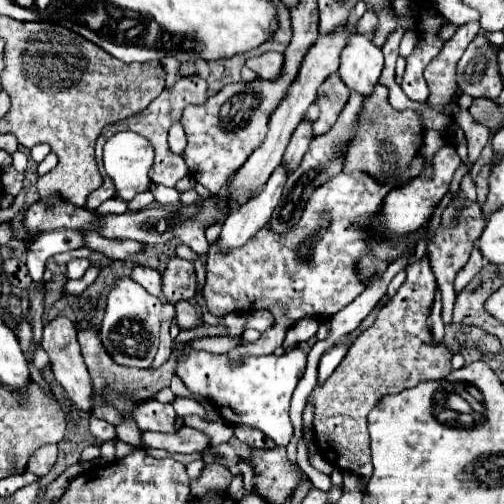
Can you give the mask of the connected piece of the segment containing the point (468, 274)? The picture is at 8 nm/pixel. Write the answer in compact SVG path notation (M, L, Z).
M474 247L474 251L470 253L468 263L466 263L466 265L458 271L458 275L456 275L456 281L454 281L454 289L456 289L456 293L458 293L464 285L468 285L470 279L472 279L472 277L480 271L480 267L484 267L484 265L486 265L486 261L484 261L480 249Z

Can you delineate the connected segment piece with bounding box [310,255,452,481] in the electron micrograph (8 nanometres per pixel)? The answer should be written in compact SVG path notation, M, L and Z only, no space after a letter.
M428 255L414 259L406 267L406 281L396 297L392 297L376 317L374 325L358 335L350 345L348 355L336 367L334 375L322 387L316 387L310 401L316 407L314 437L318 451L328 463L338 469L352 471L366 481L372 475L370 463L370 435L366 417L370 409L388 393L408 389L420 381L444 379L450 371L450 351L442 343L434 343L428 329L428 309L432 307L436 279Z

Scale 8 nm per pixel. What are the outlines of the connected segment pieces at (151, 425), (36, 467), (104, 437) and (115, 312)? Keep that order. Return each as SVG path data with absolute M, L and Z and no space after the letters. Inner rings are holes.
M144 399L132 407L132 417L136 425L144 431L162 431L172 433L176 411L172 403L158 403L156 399Z
M44 445L44 447L40 447L38 451L32 453L26 469L30 473L38 475L38 477L44 477L52 469L52 465L56 463L56 453L58 453L56 445Z
M90 421L90 431L98 439L98 443L106 443L114 439L114 425L106 421Z
M118 275L106 297L106 313L100 325L100 337L106 351L112 355L112 359L116 359L116 363L126 367L148 369L158 351L160 323L164 319L174 319L174 305L162 303L158 297L150 295L128 275Z

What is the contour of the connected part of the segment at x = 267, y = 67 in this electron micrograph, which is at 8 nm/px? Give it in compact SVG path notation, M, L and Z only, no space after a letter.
M268 51L268 53L260 55L260 57L248 59L246 67L250 67L262 79L274 79L276 75L280 75L282 61L284 61L284 55L280 55L276 51Z

